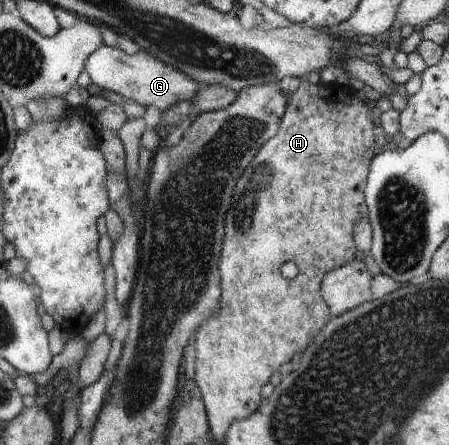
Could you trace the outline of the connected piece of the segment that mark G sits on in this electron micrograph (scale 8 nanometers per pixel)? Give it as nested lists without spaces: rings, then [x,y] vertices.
[[[104,43],[91,54],[84,65],[84,71],[92,83],[96,83],[105,91],[119,93],[123,100],[131,99],[143,107],[157,107],[166,111],[181,101],[194,101],[200,83],[188,78],[175,67],[157,59],[154,55],[141,49],[136,54],[112,48]]]

